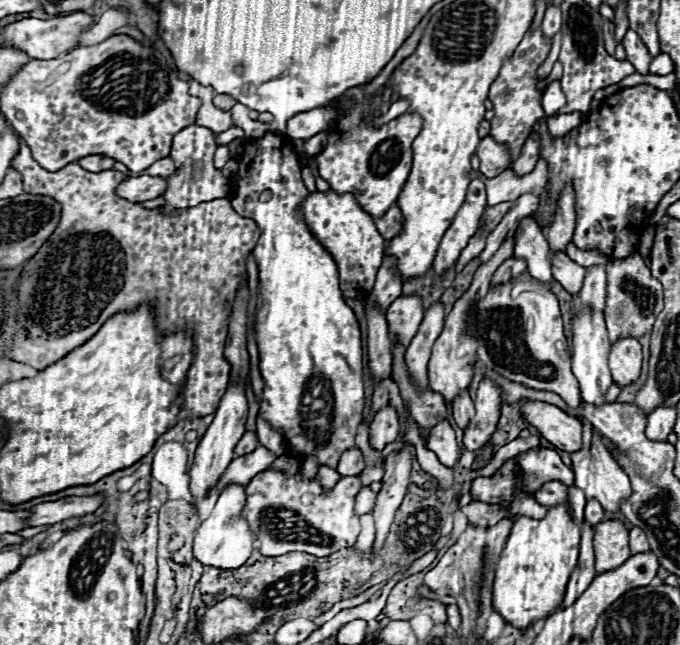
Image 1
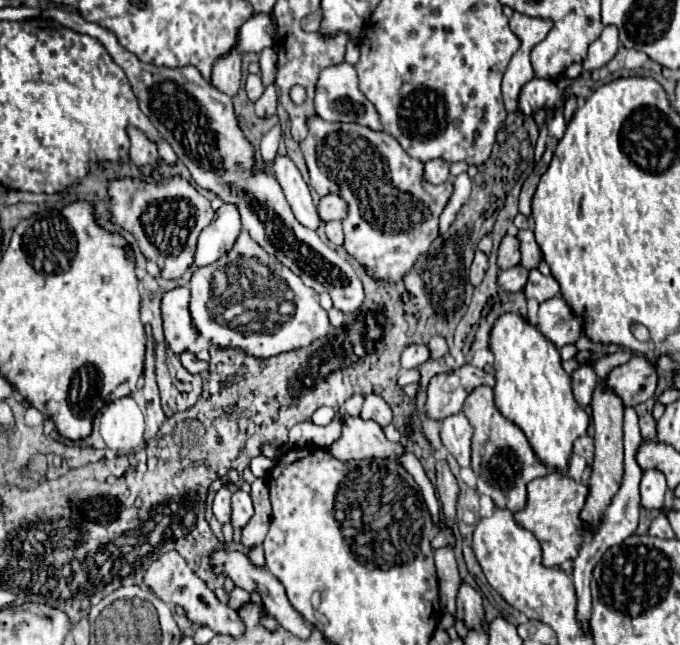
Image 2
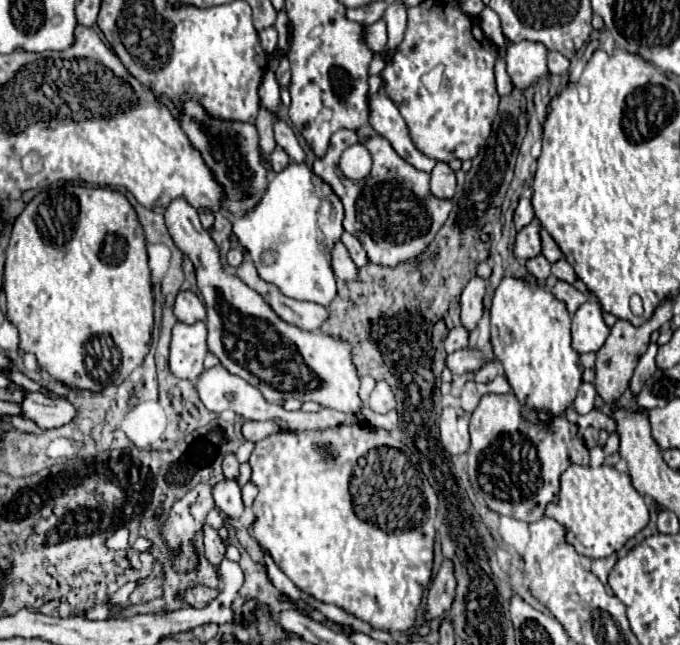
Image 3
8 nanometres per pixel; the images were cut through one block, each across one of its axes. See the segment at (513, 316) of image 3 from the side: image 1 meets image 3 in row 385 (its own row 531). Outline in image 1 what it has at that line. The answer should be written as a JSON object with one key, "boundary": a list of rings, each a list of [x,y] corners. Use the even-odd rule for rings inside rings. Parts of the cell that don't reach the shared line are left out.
{"boundary":[[[550,506],[542,520],[520,516],[508,534],[506,546],[496,564],[494,610],[516,628],[528,628],[534,620],[546,618],[564,598],[568,578],[576,568],[580,528],[566,506]]]}

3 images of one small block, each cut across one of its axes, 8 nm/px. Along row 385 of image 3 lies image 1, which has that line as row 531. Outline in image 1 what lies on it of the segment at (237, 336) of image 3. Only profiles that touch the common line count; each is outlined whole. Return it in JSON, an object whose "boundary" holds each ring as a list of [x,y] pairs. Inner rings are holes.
{"boundary":[[[264,470],[244,488],[246,506],[242,518],[248,522],[256,546],[264,556],[280,556],[288,552],[328,556],[356,542],[360,522],[354,514],[354,504],[356,494],[364,488],[360,476],[342,476],[332,490],[326,490],[320,486],[318,476],[306,480],[300,470],[292,476],[278,470]]]}

